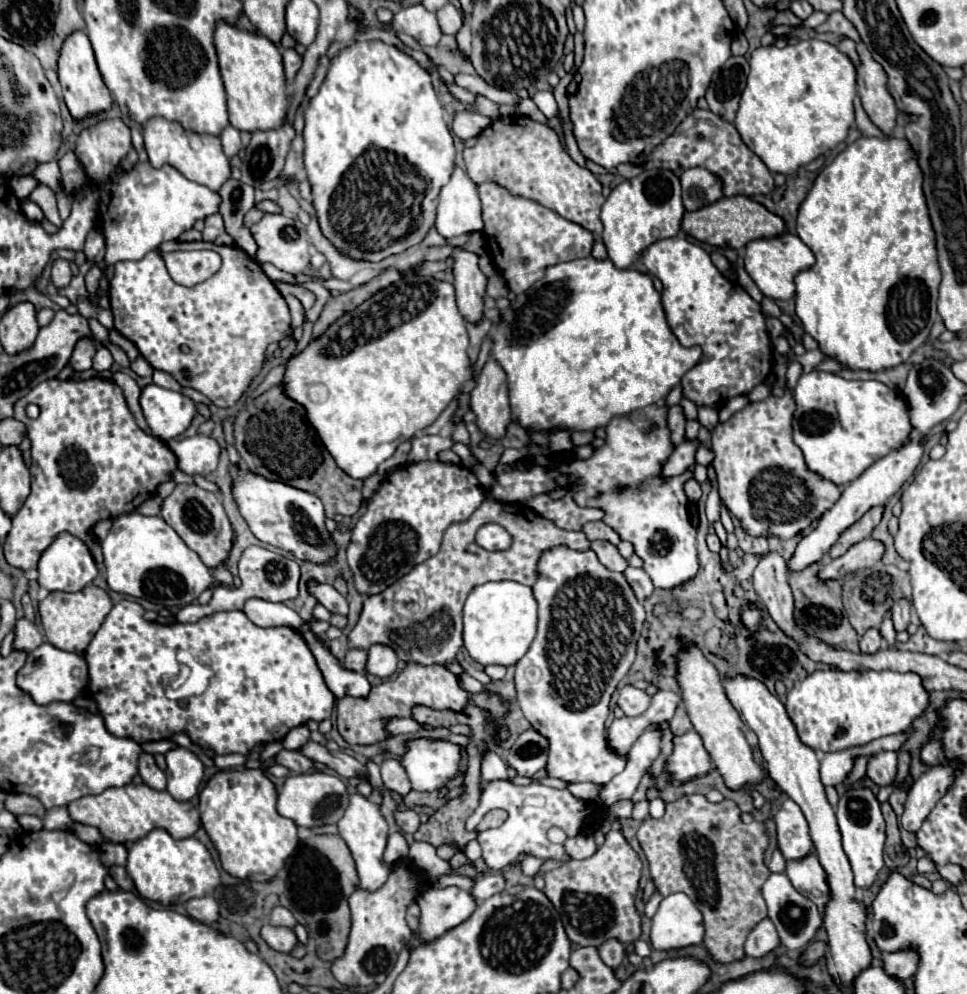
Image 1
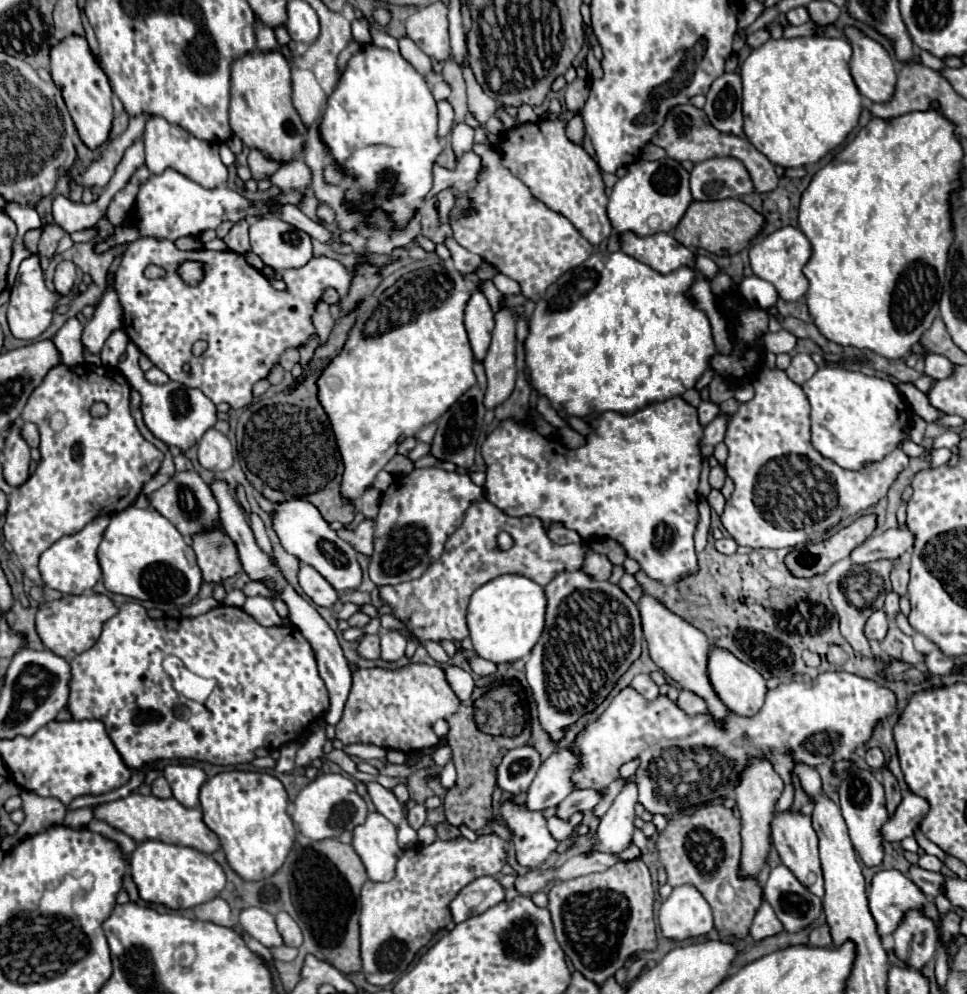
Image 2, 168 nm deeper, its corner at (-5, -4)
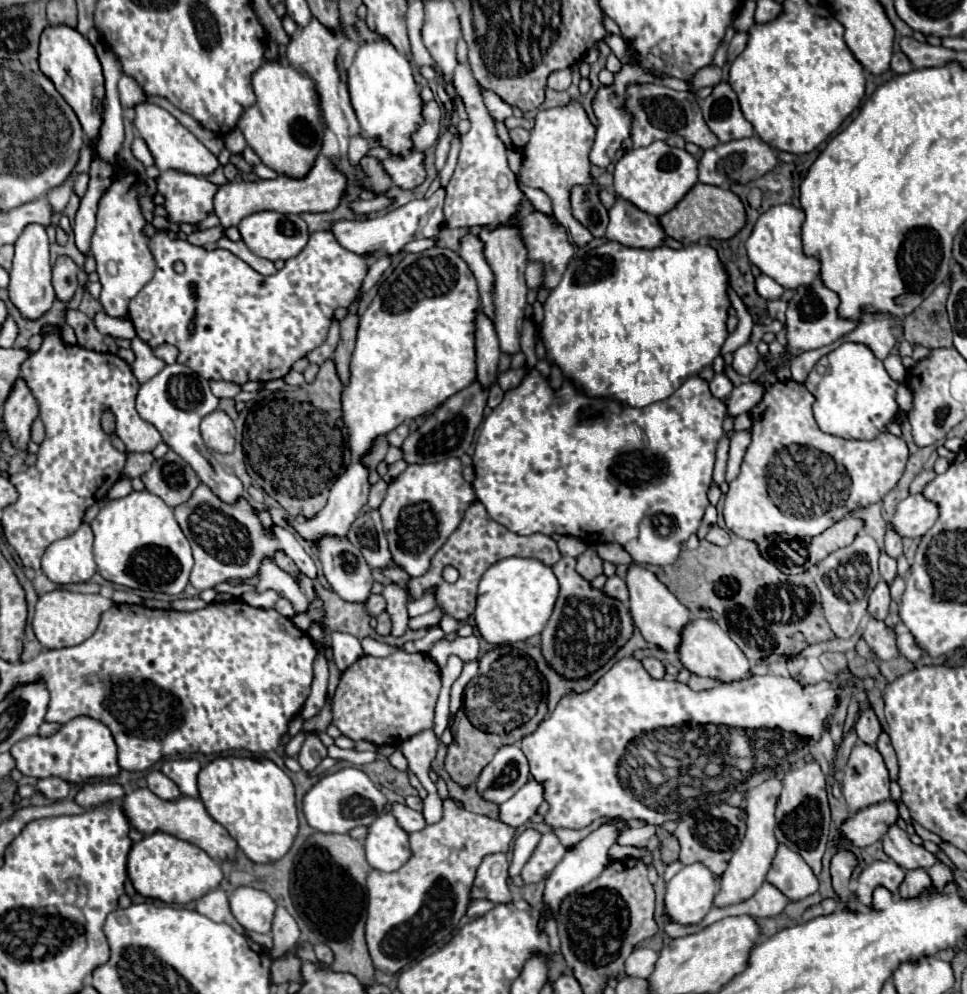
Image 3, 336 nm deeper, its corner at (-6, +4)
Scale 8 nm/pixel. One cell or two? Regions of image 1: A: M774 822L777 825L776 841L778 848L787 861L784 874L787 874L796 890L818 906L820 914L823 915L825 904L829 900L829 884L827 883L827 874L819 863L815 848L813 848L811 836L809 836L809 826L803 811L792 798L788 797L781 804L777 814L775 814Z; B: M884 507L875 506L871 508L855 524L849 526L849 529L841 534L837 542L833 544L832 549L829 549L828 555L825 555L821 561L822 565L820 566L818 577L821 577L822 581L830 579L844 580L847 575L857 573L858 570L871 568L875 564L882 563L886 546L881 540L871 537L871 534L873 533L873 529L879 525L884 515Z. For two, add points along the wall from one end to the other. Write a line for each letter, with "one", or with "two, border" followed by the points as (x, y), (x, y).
A: two, border (815, 854), (809, 853), (799, 860), (787, 861)
B: two, border (870, 537), (856, 541), (837, 557), (827, 556)

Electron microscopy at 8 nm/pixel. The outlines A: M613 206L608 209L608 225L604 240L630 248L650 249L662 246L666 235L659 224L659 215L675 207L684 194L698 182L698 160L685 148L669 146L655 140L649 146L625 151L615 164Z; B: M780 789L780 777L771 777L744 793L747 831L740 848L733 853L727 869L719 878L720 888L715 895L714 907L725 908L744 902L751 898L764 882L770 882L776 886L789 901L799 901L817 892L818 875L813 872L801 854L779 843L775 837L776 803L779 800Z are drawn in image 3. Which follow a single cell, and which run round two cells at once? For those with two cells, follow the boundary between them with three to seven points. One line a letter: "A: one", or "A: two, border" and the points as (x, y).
A: two, border (615, 196), (628, 199), (640, 209), (651, 213), (657, 219)
B: two, border (780, 843), (776, 847), (775, 855), (766, 873), (766, 881)

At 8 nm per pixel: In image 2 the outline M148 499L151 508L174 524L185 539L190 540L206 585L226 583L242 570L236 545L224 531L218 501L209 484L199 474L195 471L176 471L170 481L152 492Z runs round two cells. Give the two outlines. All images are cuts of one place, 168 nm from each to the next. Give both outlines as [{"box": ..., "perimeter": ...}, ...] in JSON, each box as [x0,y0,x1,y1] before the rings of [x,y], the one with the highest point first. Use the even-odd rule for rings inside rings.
[{"box":[148,471,224,540],"perimeter":[[[176,471],[170,481],[152,492],[148,499],[150,507],[174,524],[178,532],[187,540],[193,538],[195,534],[214,530],[224,531],[218,501],[209,484],[195,471]]]},{"box":[190,531,242,585],"perimeter":[[[226,531],[195,534],[190,539],[190,545],[196,553],[206,585],[226,583],[242,570],[236,545],[226,535]]]}]

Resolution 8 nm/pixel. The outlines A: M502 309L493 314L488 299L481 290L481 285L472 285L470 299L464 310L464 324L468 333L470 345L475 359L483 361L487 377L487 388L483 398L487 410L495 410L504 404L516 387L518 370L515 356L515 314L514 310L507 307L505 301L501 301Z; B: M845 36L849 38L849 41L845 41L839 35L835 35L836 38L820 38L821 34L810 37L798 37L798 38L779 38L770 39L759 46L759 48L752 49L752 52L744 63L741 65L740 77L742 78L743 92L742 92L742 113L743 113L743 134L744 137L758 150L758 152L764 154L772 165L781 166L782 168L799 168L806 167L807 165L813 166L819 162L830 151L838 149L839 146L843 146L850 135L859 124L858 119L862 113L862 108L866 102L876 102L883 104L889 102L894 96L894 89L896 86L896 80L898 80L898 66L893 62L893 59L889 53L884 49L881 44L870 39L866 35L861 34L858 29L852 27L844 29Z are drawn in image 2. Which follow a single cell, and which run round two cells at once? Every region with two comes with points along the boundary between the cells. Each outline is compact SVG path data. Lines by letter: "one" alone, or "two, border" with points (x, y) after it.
A: two, border (494, 314), (494, 327), (483, 360)
B: two, border (849, 41), (852, 51), (850, 59), (851, 77), (864, 100)

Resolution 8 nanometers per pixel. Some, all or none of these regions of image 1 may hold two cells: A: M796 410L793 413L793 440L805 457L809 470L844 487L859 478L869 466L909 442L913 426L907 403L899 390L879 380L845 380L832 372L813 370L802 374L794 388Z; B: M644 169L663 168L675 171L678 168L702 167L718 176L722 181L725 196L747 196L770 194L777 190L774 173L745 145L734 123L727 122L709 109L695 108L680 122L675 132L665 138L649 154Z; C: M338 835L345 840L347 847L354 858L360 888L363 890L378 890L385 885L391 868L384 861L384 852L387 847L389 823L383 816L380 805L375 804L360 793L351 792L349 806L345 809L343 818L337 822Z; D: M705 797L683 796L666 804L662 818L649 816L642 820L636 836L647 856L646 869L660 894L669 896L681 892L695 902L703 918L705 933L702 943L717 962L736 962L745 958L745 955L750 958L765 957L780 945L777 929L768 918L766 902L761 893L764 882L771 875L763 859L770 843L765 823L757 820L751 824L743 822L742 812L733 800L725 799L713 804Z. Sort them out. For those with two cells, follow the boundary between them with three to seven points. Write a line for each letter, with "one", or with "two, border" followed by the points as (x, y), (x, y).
A: one
B: one
C: one
D: two, border (767, 917), (764, 917), (746, 936), (743, 945), (745, 954)

